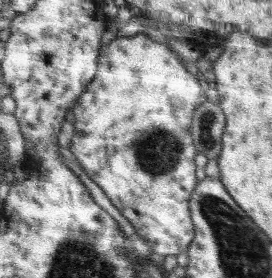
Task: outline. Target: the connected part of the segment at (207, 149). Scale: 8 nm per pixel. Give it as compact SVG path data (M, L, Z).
M207 100L196 108L190 134L198 153L204 154L210 160L218 158L218 154L222 150L224 124L226 124L226 120L224 120L219 103Z

